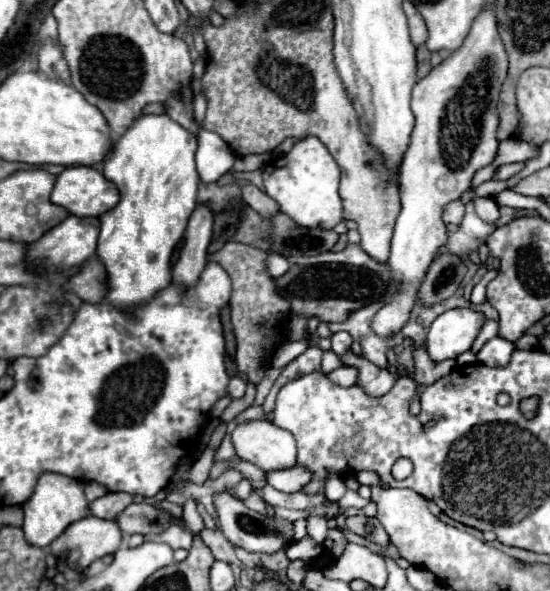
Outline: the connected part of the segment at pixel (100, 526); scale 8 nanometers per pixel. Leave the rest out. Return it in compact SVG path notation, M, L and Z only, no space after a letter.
M86 516L62 536L58 536L48 550L58 558L60 554L66 554L66 562L72 570L82 572L86 570L94 560L114 554L120 546L120 528L116 522L110 520L98 520L96 516Z

